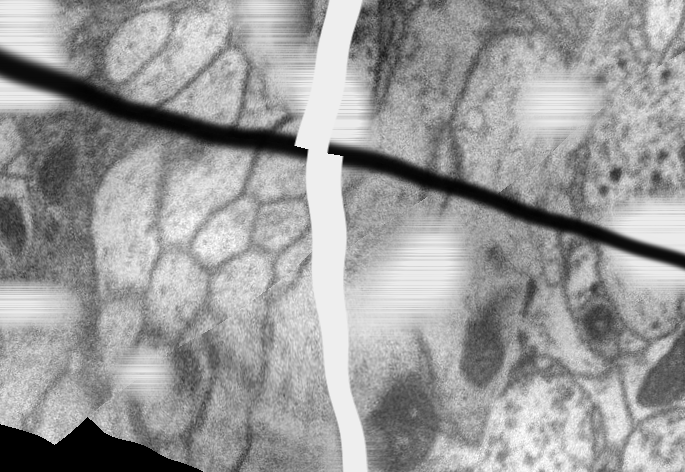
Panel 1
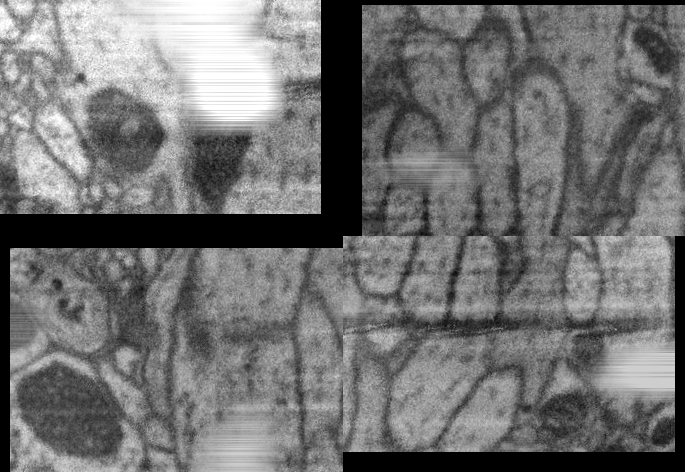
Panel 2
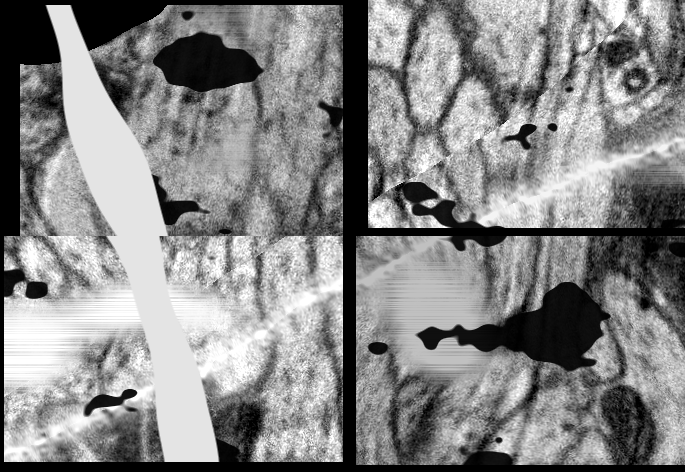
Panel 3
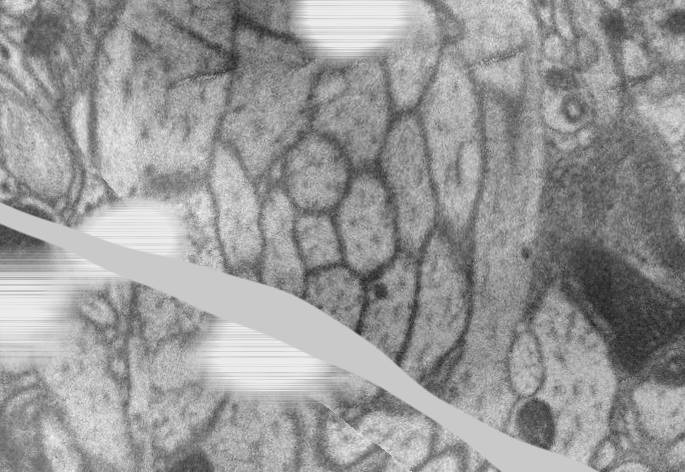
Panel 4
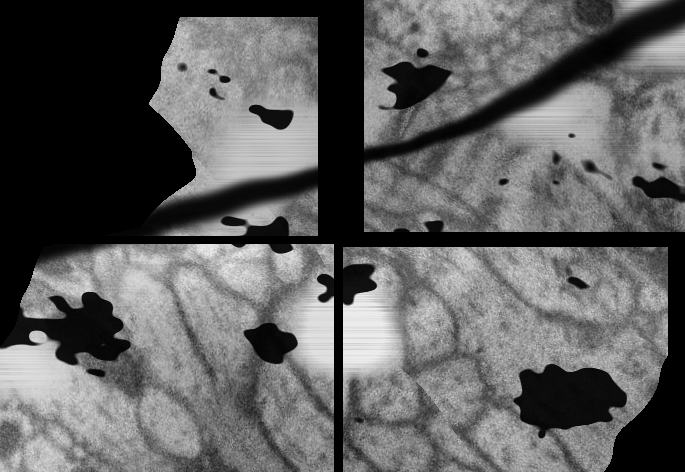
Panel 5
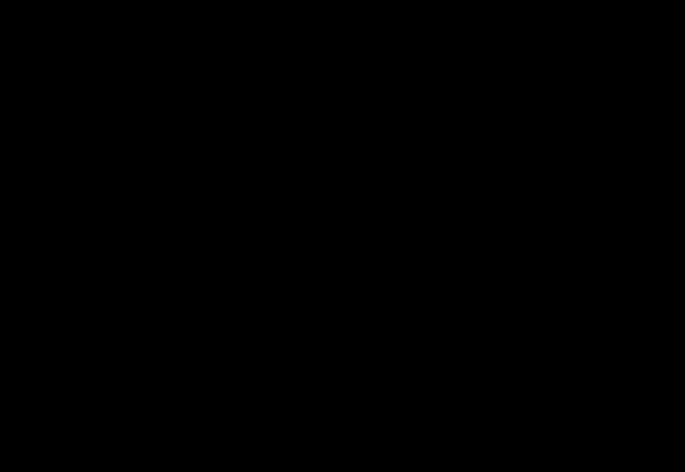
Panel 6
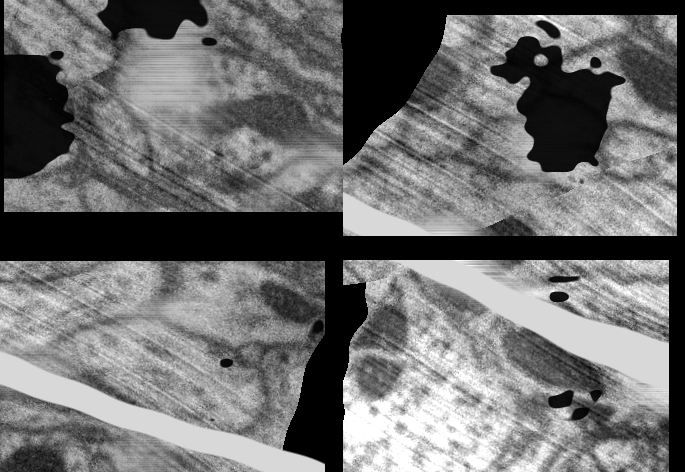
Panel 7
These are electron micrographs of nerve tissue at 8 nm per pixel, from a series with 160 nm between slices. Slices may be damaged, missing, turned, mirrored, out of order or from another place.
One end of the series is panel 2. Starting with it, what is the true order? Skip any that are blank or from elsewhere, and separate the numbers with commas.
2, 4, 3, 5, 1, 7

